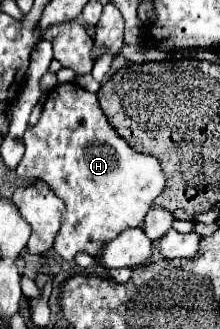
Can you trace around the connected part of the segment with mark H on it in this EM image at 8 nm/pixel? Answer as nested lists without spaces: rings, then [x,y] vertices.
[[[66,83],[50,91],[40,121],[24,133],[24,145],[26,153],[16,173],[46,181],[66,203],[62,229],[52,247],[64,261],[72,261],[78,253],[96,257],[104,243],[118,237],[120,231],[142,227],[152,201],[166,185],[162,165],[156,157],[136,153],[108,125],[98,97],[76,83]]]

